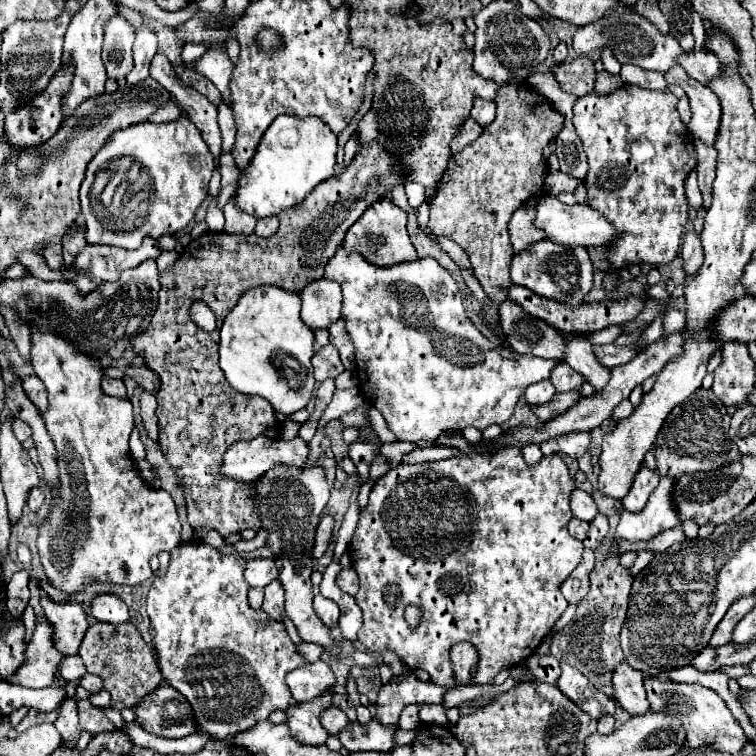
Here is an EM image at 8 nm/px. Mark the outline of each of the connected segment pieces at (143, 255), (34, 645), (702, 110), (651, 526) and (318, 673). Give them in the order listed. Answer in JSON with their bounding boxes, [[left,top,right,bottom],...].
[[63,236,161,282],[9,618,65,688],[665,66,721,146],[619,478,679,542],[287,660,335,702]]

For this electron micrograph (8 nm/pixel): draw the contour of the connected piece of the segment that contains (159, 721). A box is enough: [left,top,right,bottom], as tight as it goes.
[135,684,197,738]

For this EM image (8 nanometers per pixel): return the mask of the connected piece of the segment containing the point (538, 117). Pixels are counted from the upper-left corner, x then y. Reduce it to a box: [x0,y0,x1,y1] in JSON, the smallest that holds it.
[427,82,563,304]

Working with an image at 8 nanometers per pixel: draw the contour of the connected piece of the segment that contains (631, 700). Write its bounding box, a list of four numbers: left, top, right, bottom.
[613,662,651,716]

